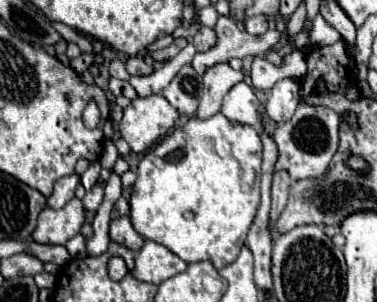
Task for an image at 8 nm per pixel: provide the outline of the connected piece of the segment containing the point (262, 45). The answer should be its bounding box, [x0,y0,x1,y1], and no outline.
[192,17,282,75]

